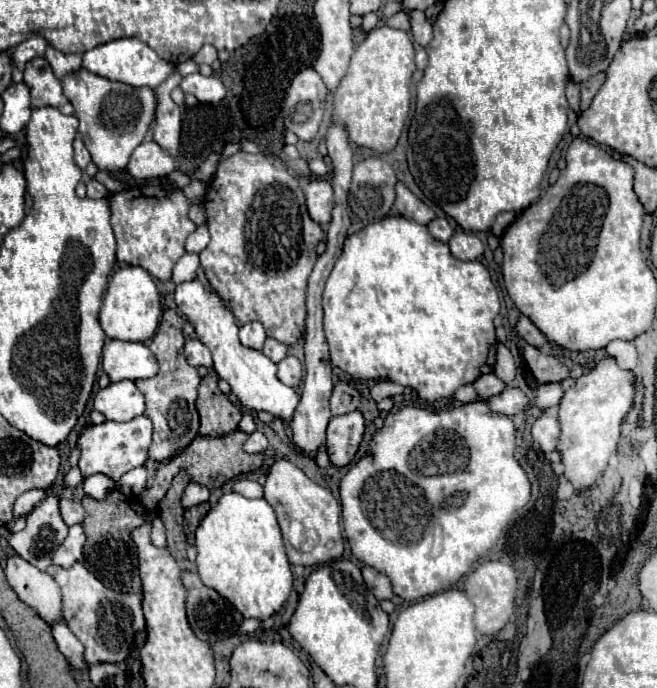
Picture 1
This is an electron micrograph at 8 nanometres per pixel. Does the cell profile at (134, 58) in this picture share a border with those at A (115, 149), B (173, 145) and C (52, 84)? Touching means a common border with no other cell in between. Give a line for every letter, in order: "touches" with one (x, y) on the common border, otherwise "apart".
A: touches (117, 80)
B: touches (165, 79)
C: apart

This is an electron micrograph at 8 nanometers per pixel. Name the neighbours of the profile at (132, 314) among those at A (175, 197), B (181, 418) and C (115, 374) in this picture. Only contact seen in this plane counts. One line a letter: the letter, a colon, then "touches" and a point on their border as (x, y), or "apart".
A: touches (141, 268)
B: touches (158, 325)
C: touches (126, 340)

